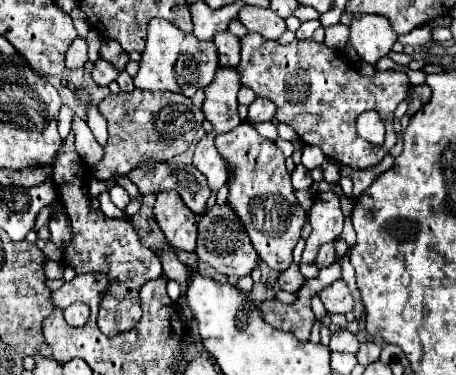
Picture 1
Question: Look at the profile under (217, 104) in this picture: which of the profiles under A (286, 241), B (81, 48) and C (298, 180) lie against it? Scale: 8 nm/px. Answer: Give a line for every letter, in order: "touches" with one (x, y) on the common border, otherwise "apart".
A: touches (229, 130)
B: apart
C: apart

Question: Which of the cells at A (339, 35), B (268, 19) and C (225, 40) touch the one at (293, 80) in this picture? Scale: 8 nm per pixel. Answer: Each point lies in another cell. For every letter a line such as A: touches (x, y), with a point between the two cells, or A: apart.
A: touches (332, 48)
B: touches (261, 35)
C: touches (239, 53)

